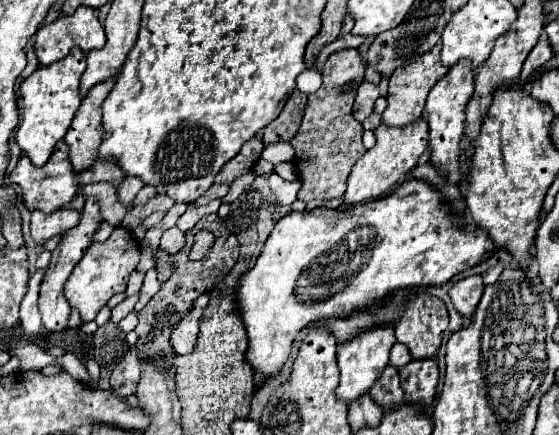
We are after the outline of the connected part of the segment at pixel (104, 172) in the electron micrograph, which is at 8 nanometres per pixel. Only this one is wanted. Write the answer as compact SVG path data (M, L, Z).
M96 159L96 163L88 171L78 175L78 183L86 185L86 183L92 183L92 179L108 181L108 183L112 183L118 189L120 183L124 181L124 173L110 159Z

